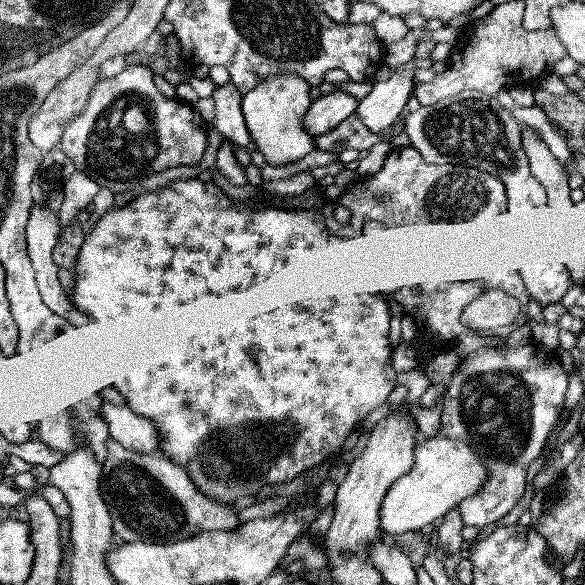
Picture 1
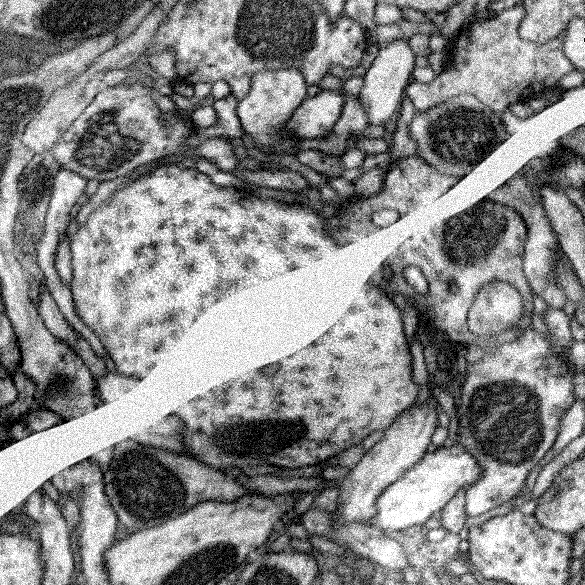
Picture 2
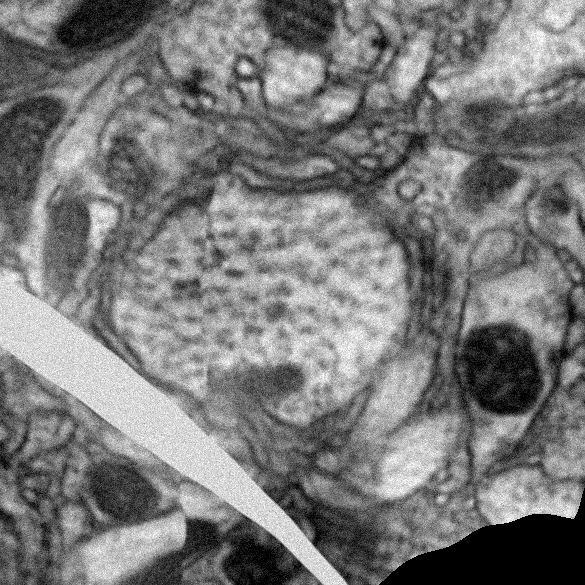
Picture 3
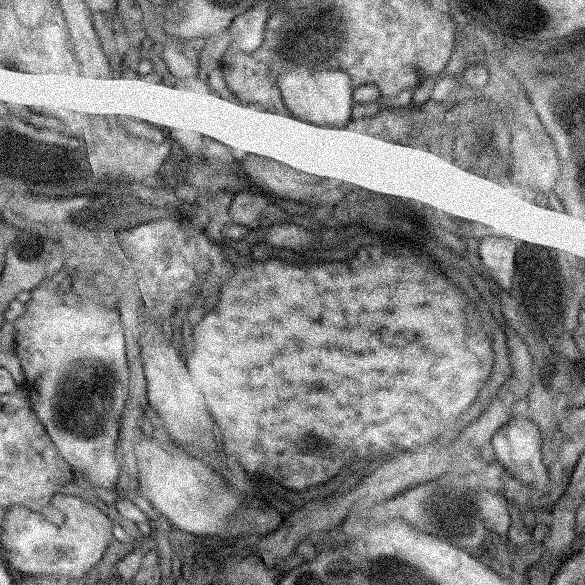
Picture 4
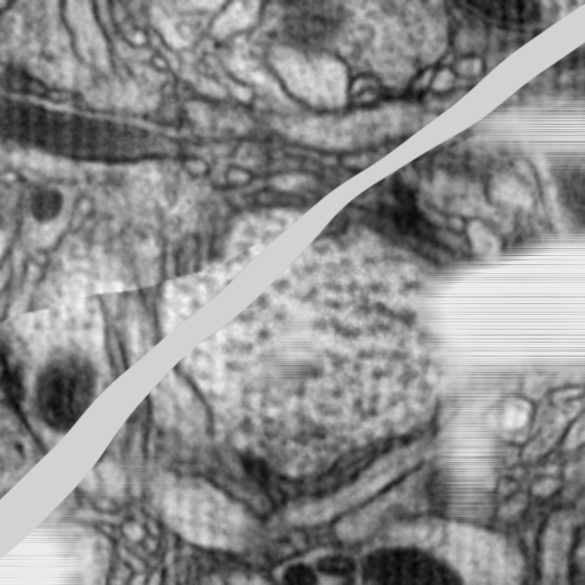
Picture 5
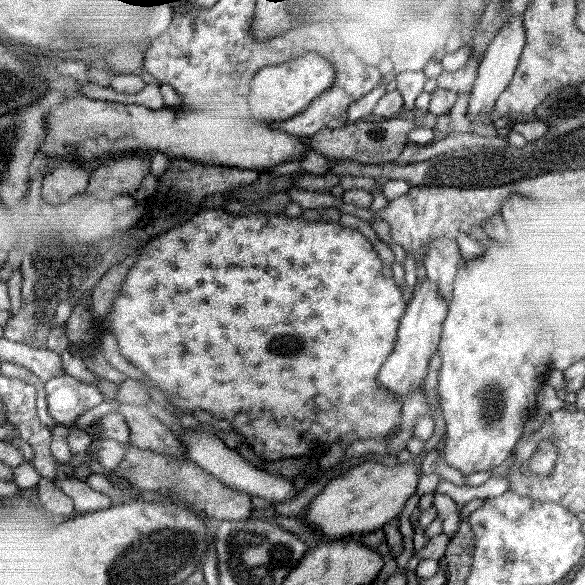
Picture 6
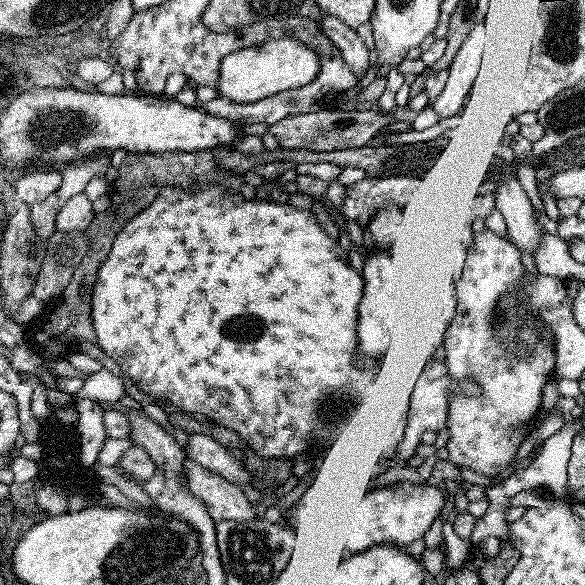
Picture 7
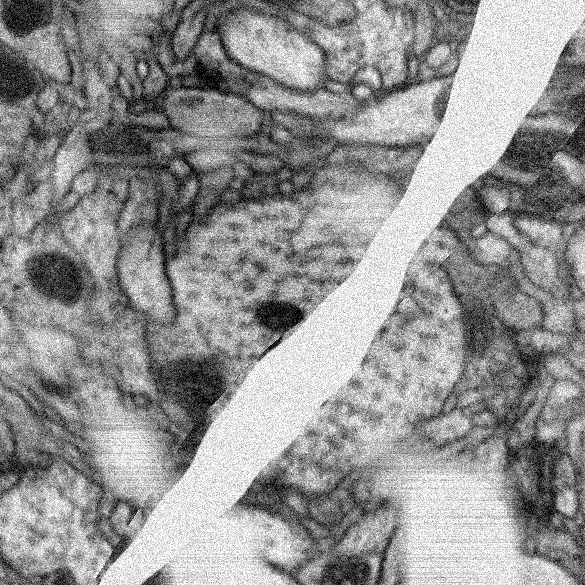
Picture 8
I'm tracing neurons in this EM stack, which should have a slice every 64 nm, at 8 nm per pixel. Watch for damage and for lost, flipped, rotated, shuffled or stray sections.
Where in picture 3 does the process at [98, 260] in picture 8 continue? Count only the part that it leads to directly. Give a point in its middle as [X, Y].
[513, 331]

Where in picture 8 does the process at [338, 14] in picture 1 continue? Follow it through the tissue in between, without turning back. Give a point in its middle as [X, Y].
[184, 38]

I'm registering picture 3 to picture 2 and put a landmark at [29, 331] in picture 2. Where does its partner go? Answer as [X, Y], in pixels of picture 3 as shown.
[16, 377]

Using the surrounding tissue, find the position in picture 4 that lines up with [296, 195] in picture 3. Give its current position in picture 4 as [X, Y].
[308, 269]

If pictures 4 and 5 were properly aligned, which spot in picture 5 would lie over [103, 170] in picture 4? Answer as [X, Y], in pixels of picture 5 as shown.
[106, 101]

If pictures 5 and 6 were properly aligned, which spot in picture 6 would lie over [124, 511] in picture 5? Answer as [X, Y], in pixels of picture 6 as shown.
[454, 488]

